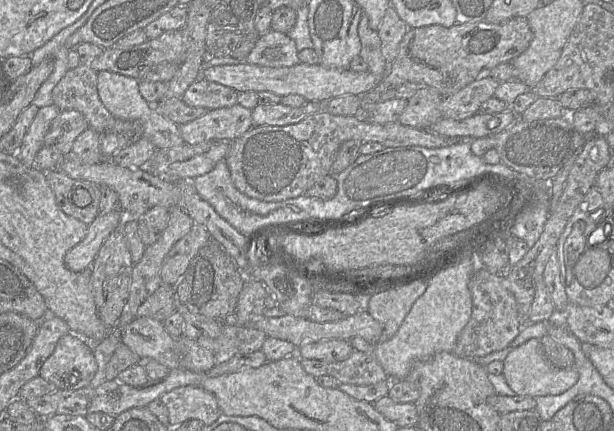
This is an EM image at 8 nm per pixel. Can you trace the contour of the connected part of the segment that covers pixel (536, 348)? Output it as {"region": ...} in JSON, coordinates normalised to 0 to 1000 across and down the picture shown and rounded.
{"region":[[[865,784],[837,807],[819,838],[819,872],[831,900],[847,919],[868,923],[910,916],[935,896],[943,877],[938,856],[915,856],[902,849],[888,826],[878,787]]]}

